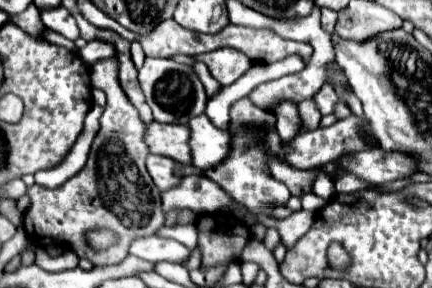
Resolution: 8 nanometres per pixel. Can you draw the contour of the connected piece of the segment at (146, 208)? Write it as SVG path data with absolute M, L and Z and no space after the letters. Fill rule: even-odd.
M115 56L97 60L91 66L91 84L107 94L107 106L101 116L101 130L93 140L89 160L79 174L59 188L33 184L27 190L31 206L25 212L25 230L35 246L71 246L79 258L89 258L95 266L103 266L121 262L127 256L129 242L139 236L149 236L149 228L161 228L165 224L165 214L161 192L145 168L145 158L149 156L149 148L145 144L147 124L139 118L137 108L131 106L127 94L123 94L123 88L119 86L119 62ZM99 226L113 228L119 234L117 246L101 252L85 246L83 232Z

